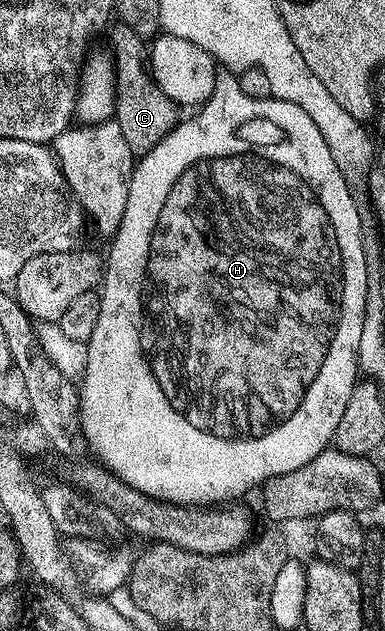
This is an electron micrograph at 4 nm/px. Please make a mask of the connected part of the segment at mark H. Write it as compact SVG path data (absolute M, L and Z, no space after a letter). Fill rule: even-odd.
M223 70L215 77L215 89L205 103L198 109L196 116L180 119L176 128L171 131L165 139L157 142L157 146L153 146L153 150L142 153L138 157L135 170L131 174L131 185L129 186L129 198L125 202L125 214L121 218L121 226L115 231L113 239L110 241L111 253L105 256L105 271L103 274L103 282L101 285L101 314L97 318L97 330L93 330L93 334L86 342L87 346L87 369L81 381L79 388L79 407L83 414L83 433L87 438L87 442L92 453L96 452L98 459L102 461L108 472L112 472L119 479L123 480L129 486L133 486L137 490L141 490L141 494L151 496L154 500L167 500L171 504L185 504L188 506L219 506L222 500L235 500L238 496L246 494L250 488L258 489L266 480L273 478L277 474L289 474L289 470L297 470L301 466L305 466L305 462L309 462L313 458L317 458L317 454L321 454L329 447L335 439L335 431L341 422L341 414L345 414L345 406L349 402L349 394L353 394L357 377L360 375L359 366L359 343L361 342L361 326L365 322L365 302L367 301L367 255L363 249L363 223L359 217L360 205L355 204L355 200L351 197L351 188L347 185L347 180L343 177L340 161L335 159L335 155L328 148L325 138L321 134L321 130L313 122L313 118L309 118L309 114L305 114L305 110L301 110L301 106L297 106L288 100L277 100L274 98L249 98L249 94L245 94L245 90L241 90L239 78L236 73L230 70ZM231 154L245 154L245 158L231 158ZM211 158L225 160L225 162L217 162L213 168L213 174L217 178L217 182L223 184L223 188L227 188L229 196L205 196L203 202L199 202L199 198L193 200L193 196L183 196L181 198L181 190L179 190L179 178L181 178L181 170L191 162L197 160L199 162L207 162ZM303 176L319 176L319 196L313 189L307 185L307 180Z

